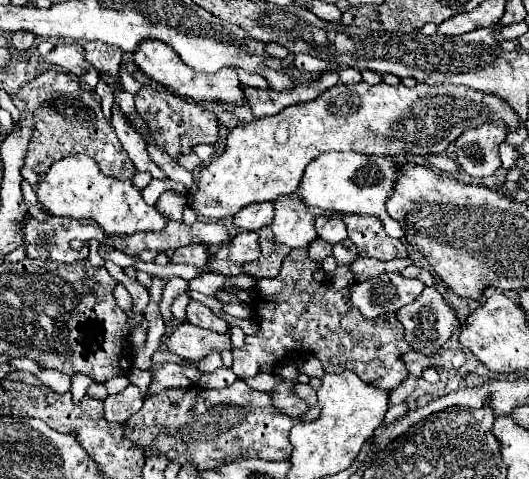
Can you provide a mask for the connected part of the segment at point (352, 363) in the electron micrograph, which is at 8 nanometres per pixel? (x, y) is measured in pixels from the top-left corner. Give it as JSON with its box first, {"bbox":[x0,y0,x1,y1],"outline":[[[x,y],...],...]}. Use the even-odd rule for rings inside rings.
{"bbox":[232,247,412,391],"outline":[[[308,247],[292,249],[290,254],[284,259],[278,277],[270,281],[256,279],[254,287],[254,305],[252,309],[256,311],[258,319],[258,333],[246,335],[246,345],[242,351],[234,351],[234,365],[232,371],[240,379],[254,377],[260,369],[260,365],[268,363],[274,365],[278,361],[288,359],[290,355],[314,355],[320,359],[322,367],[326,373],[342,373],[346,369],[354,371],[360,379],[366,383],[380,387],[384,391],[396,389],[404,379],[408,379],[408,371],[402,363],[402,355],[408,353],[412,347],[404,339],[404,325],[398,321],[396,313],[386,313],[384,317],[376,319],[366,319],[362,317],[356,309],[352,309],[350,301],[350,287],[344,289],[332,289],[330,283],[320,283],[314,279],[314,273],[322,265],[318,261],[312,261],[308,257]]]}

